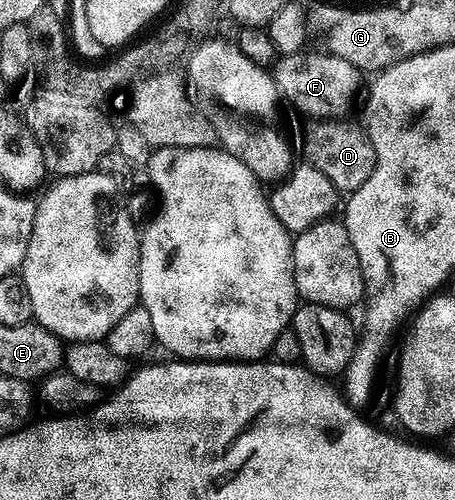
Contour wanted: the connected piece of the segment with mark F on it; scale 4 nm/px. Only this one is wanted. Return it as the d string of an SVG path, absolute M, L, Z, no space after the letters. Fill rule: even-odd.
M306 49L297 55L287 55L278 58L275 68L272 72L273 80L277 83L277 89L282 100L285 99L298 111L301 115L310 115L308 118L313 121L322 119L339 119L344 120L345 115L353 107L353 102L357 99L357 90L361 87L361 79L363 73L355 65L351 65L351 61L343 61L343 57L335 57L326 53L324 50L312 51Z

